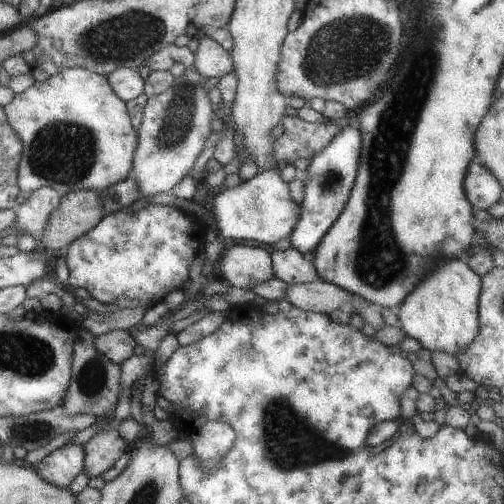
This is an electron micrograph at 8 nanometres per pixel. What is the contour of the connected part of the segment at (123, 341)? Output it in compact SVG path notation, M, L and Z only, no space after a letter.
M112 329L97 335L94 344L98 351L105 354L108 360L117 365L128 360L134 354L134 348L137 346L128 331L122 329Z

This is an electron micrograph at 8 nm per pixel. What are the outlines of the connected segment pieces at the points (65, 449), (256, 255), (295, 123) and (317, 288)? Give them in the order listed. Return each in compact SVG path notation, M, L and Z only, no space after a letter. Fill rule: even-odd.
M68 443L43 458L35 470L46 481L59 487L68 487L83 468L83 446Z
M236 244L222 252L218 263L217 276L227 280L231 286L251 289L255 284L268 282L275 278L273 262L270 253L258 246L248 246L248 244Z
M286 114L281 120L284 132L273 142L276 163L286 160L286 164L293 164L300 158L311 159L326 148L341 130L332 120L311 123Z
M312 279L307 283L292 283L287 286L285 298L293 307L330 315L343 307L354 307L353 294L336 286L334 283Z

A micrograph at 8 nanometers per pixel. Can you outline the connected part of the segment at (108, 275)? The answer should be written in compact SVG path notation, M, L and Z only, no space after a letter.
M148 204L148 206L144 206L144 208L136 210L136 212L128 211L128 208L126 208L107 214L102 217L102 220L92 230L89 230L88 233L83 234L69 244L66 258L63 261L63 263L66 263L69 270L68 284L70 284L70 287L68 290L86 288L88 294L90 294L92 298L96 298L96 300L102 303L113 304L114 306L116 306L116 302L140 302L140 305L148 307L149 305L163 301L171 290L182 289L184 282L189 280L190 266L192 266L192 262L196 260L200 249L207 244L204 240L204 235L208 229L209 227L206 224L202 224L197 216L188 215L183 213L180 209L168 205Z

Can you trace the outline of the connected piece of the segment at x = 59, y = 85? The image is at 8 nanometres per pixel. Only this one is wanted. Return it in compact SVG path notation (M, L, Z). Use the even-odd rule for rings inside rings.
M70 67L61 70L50 78L43 81L36 81L32 86L22 93L16 93L12 102L4 107L8 122L10 126L19 134L20 140L23 144L19 165L17 168L17 183L22 192L33 193L35 190L42 187L52 187L59 191L62 195L78 189L88 189L94 192L99 192L124 180L131 175L133 168L133 156L138 146L139 134L132 126L130 117L128 116L128 108L126 102L112 90L108 79L105 76L90 72L82 67Z

